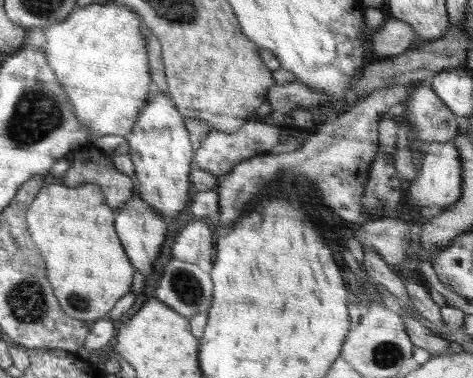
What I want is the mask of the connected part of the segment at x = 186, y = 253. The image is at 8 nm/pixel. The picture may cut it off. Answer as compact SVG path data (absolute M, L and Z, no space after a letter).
M194 218L177 235L172 246L172 256L191 264L198 264L203 256L214 254L214 238L206 221Z

